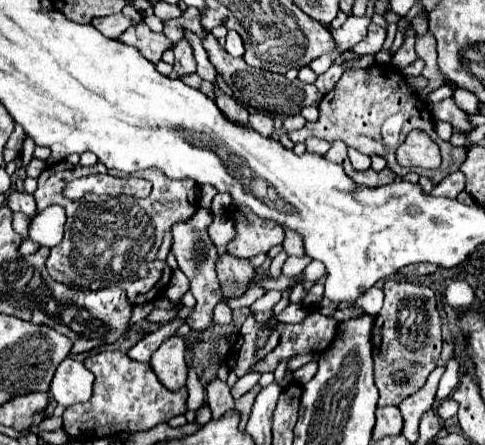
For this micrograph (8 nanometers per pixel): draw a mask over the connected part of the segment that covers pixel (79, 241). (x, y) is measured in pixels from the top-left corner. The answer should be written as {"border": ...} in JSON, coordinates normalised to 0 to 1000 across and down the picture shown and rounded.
{"border":[[[122,362],[101,371],[76,402],[76,470],[93,470],[118,456],[130,461],[138,474],[134,537],[118,555],[105,555],[105,569],[97,578],[101,618],[155,649],[204,649],[216,640],[249,640],[274,685],[291,685],[332,667],[357,613],[340,591],[344,569],[353,564],[353,506],[390,492],[402,479],[402,411],[386,402],[357,407],[311,380],[291,389],[291,398],[315,411],[315,429],[303,447],[188,438],[171,443],[167,452],[142,452],[126,438],[126,411],[138,411],[142,393],[155,389],[155,371]]]}

